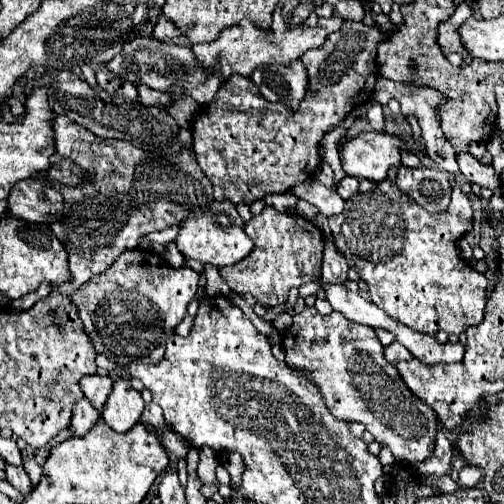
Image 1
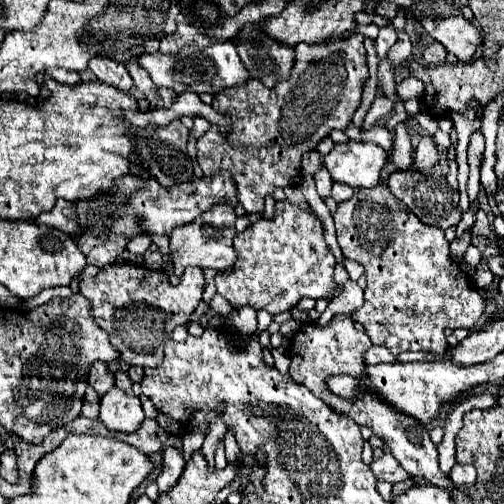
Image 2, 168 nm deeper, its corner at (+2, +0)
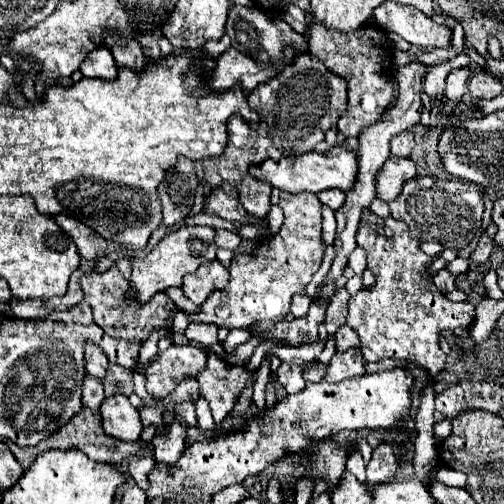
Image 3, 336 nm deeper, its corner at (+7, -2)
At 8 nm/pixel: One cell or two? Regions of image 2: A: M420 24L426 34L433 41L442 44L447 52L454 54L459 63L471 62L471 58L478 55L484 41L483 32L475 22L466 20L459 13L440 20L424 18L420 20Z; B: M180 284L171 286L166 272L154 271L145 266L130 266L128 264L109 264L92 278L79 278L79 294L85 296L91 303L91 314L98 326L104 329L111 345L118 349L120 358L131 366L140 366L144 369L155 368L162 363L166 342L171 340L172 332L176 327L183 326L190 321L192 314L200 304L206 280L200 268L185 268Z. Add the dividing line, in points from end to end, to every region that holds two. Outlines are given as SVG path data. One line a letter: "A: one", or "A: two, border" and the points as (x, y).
A: one
B: one

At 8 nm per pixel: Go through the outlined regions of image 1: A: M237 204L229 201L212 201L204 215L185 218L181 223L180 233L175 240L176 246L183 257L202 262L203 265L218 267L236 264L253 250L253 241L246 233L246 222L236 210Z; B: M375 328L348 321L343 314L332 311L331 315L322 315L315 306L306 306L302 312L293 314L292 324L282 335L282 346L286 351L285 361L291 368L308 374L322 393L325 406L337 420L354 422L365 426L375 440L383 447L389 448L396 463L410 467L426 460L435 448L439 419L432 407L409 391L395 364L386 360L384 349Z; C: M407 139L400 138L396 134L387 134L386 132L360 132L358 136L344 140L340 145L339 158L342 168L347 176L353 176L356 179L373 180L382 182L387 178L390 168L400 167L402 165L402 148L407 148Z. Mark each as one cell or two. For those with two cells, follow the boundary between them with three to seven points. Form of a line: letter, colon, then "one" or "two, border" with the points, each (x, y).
A: one
B: one
C: one

